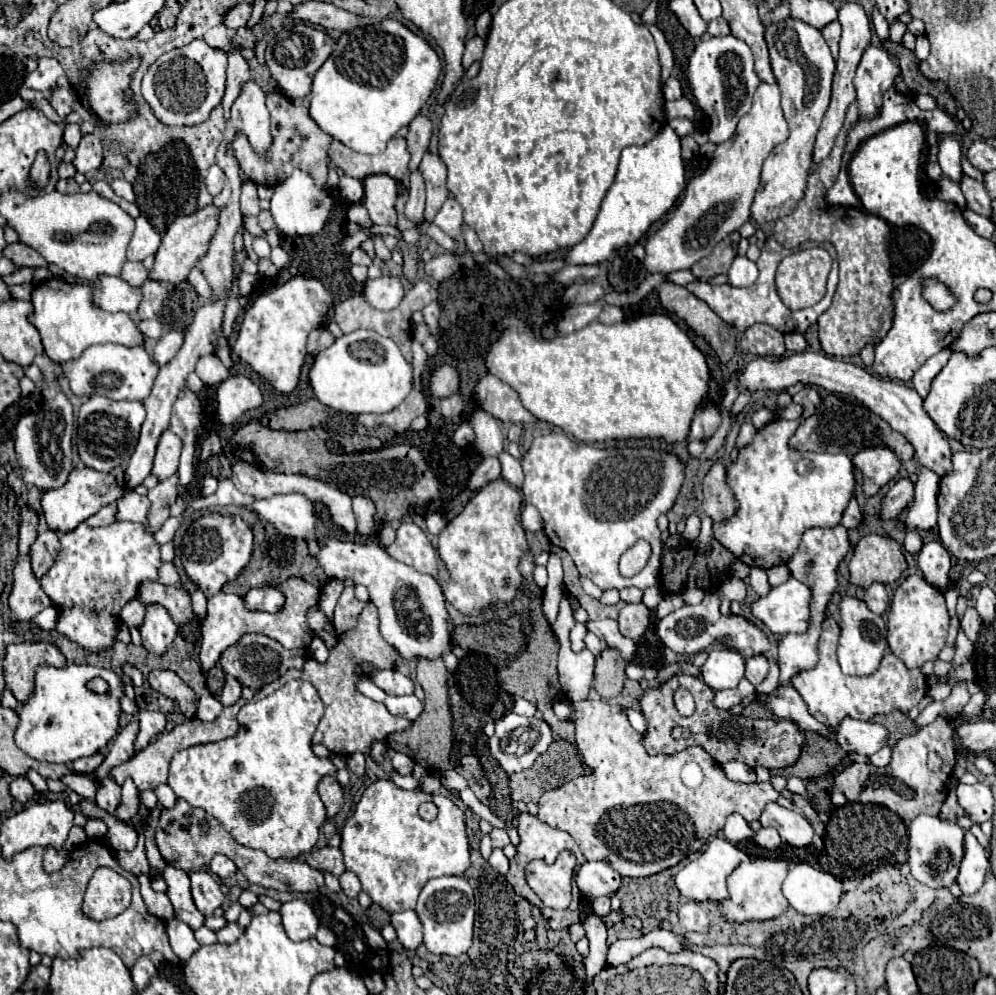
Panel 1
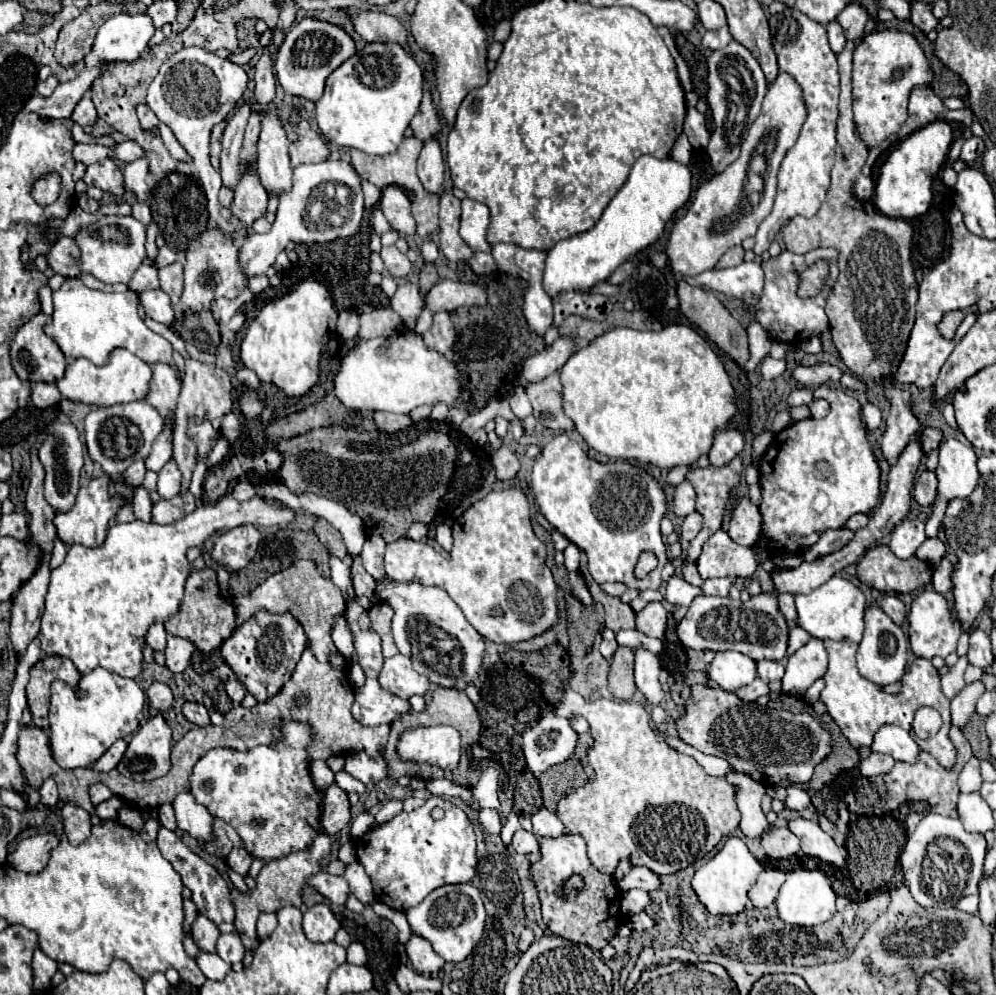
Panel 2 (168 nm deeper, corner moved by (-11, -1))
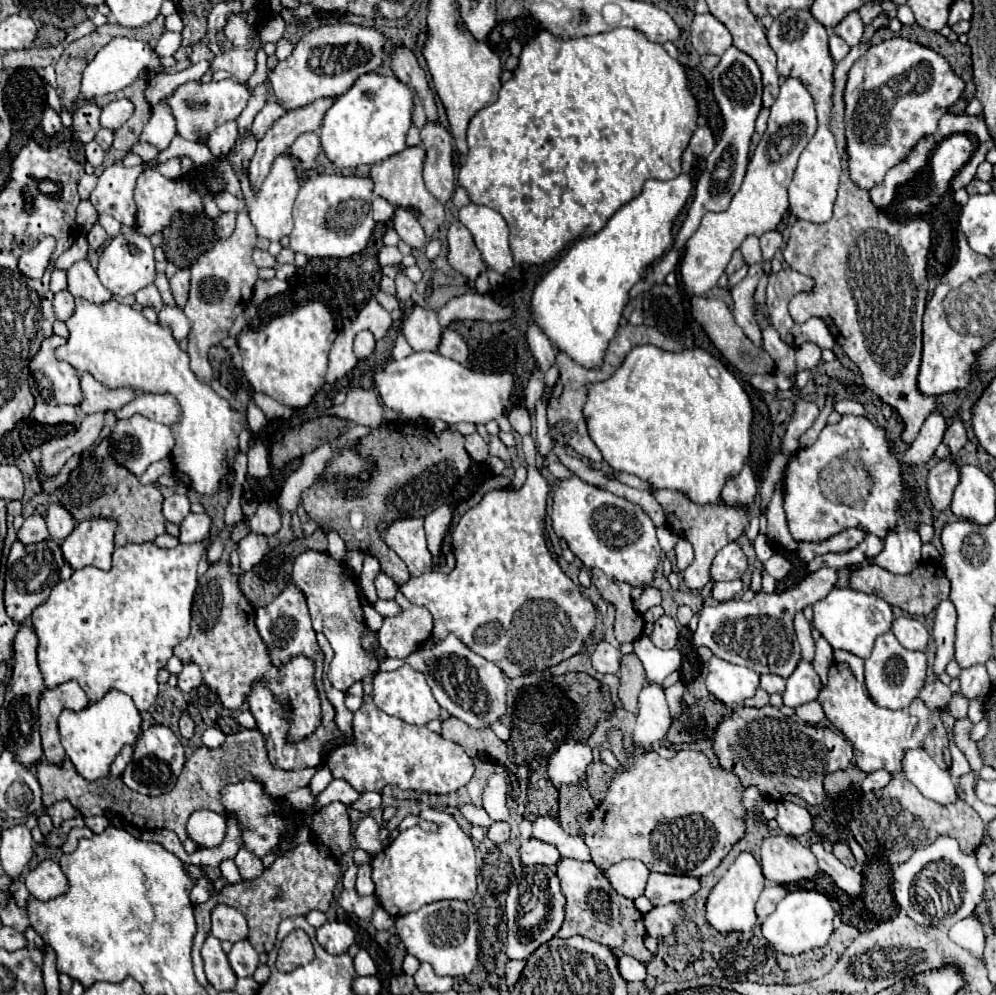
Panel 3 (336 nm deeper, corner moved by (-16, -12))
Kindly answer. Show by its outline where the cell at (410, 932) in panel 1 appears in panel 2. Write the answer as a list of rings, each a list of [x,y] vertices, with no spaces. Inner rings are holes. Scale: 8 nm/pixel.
[[[415,933],[411,935],[411,939],[407,943],[407,955],[409,955],[413,969],[419,975],[437,975],[445,965],[445,961],[433,951],[431,943]]]

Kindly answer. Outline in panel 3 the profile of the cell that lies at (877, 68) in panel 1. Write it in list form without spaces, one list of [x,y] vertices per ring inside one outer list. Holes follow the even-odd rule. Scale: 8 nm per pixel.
[[[900,36],[870,46],[870,50],[852,64],[844,92],[850,178],[866,190],[882,182],[884,174],[900,162],[920,138],[936,132],[936,122],[962,92],[964,82],[938,52]]]

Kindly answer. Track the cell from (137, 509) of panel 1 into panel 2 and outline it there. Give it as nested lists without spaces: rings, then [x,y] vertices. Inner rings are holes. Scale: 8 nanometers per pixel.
[[[173,497],[173,499],[161,499],[159,503],[153,505],[153,517],[155,517],[155,523],[161,523],[161,525],[167,525],[167,523],[175,523],[179,519],[183,519],[185,509],[183,509],[183,499],[181,497]]]

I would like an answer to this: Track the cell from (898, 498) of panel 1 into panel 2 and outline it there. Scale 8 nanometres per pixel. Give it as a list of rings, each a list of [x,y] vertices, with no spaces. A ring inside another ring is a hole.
[[[921,471],[921,475],[915,479],[913,497],[919,505],[931,505],[937,495],[937,475],[933,471]]]

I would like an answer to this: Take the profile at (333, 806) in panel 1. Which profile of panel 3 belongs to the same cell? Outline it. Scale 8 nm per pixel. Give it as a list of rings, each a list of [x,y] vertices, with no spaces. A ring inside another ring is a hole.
[[[330,802],[320,808],[310,822],[310,832],[330,848],[334,858],[346,854],[352,846],[352,828],[348,818],[348,806],[342,802]]]

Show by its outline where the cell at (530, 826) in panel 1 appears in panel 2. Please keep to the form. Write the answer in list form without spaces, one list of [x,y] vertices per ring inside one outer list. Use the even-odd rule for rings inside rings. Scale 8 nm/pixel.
[[[563,835],[557,839],[541,839],[541,861],[531,865],[531,875],[539,891],[541,909],[543,909],[543,923],[545,927],[559,937],[565,937],[575,943],[585,943],[591,949],[603,949],[615,935],[617,925],[625,921],[621,915],[621,893],[617,891],[613,877],[599,873],[589,857],[583,837],[579,835]],[[571,875],[583,877],[581,891],[565,899],[563,897],[563,879],[569,879]]]

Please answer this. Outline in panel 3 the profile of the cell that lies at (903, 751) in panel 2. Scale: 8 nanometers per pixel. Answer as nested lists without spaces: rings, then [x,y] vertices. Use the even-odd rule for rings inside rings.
[[[906,750],[902,758],[902,772],[926,798],[932,798],[938,804],[956,800],[952,774],[948,770],[940,770],[924,750]]]

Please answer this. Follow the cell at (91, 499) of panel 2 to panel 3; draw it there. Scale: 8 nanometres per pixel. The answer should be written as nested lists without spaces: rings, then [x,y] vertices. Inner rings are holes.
[[[90,518],[76,524],[72,534],[62,542],[66,562],[74,570],[84,566],[110,570],[116,526],[118,522],[112,518]]]

